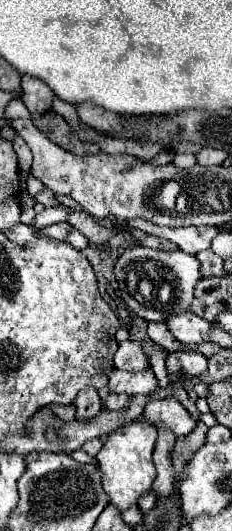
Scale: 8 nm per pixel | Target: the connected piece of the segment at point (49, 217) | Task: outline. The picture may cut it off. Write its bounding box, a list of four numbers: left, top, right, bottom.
[34,206,70,230]

